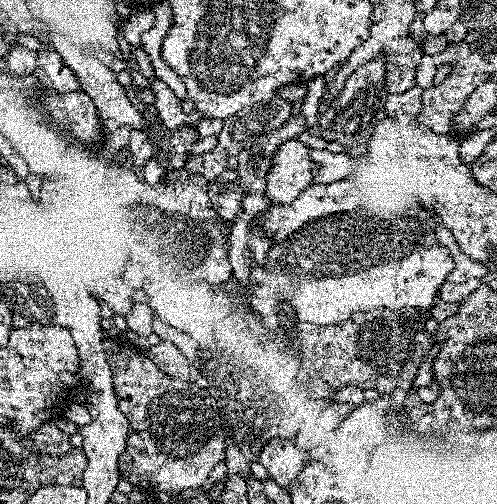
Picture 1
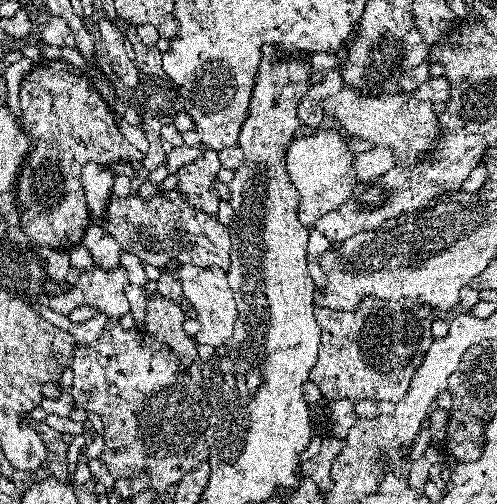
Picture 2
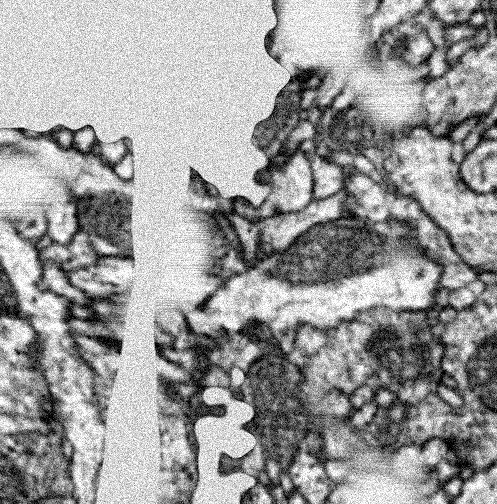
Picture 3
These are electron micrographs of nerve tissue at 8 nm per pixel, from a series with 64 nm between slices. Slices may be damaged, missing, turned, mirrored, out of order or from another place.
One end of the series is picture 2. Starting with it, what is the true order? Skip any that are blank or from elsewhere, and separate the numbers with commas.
2, 1, 3

